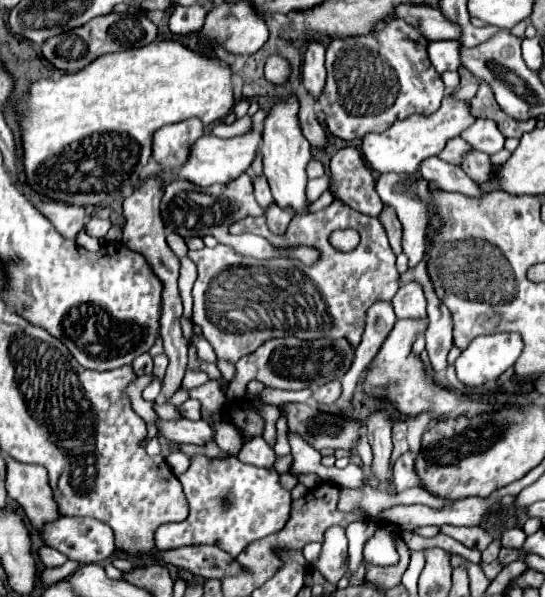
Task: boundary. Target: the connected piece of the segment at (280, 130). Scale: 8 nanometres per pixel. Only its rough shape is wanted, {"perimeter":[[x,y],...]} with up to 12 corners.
{"perimeter":[[297,98],[265,118],[261,154],[275,204],[309,214]]}

